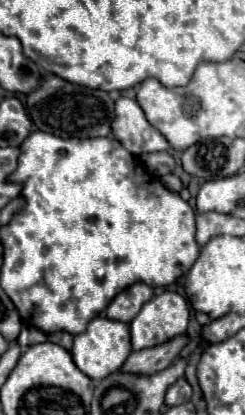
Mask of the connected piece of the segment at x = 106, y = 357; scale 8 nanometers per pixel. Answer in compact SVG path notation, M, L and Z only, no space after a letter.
M96 317L88 323L88 329L80 335L74 337L74 347L72 347L72 357L74 357L74 363L76 367L86 373L90 379L104 379L108 377L110 373L118 371L126 357L132 353L132 347L130 347L130 327L128 323L122 323L122 321L114 321L114 319L108 319L108 317Z

